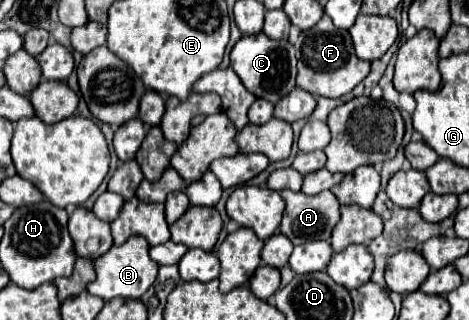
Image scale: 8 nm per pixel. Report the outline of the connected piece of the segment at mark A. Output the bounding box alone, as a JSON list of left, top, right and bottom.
[279,189,341,245]

